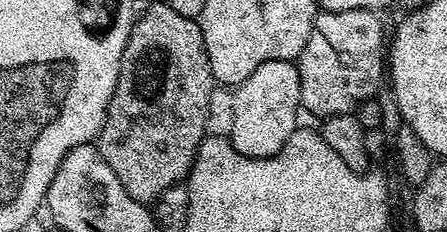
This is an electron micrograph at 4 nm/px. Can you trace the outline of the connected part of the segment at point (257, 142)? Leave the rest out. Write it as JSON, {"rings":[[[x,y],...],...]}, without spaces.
{"rings":[[[267,61],[250,75],[235,90],[236,98],[232,101],[232,133],[230,140],[239,153],[247,157],[272,157],[290,139],[290,135],[298,128],[296,112],[301,112],[300,104],[300,71],[292,61]]]}

